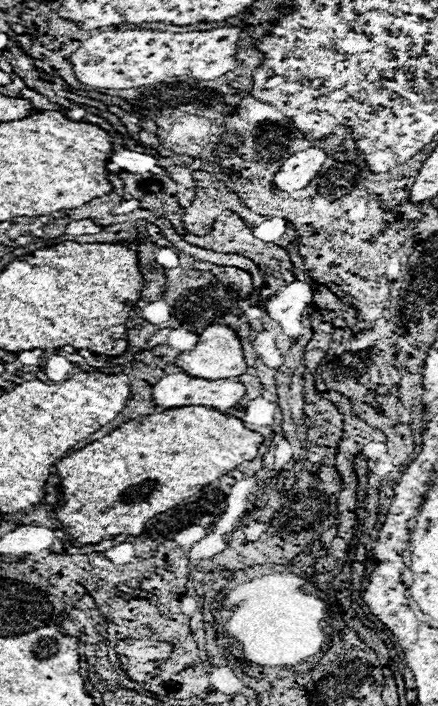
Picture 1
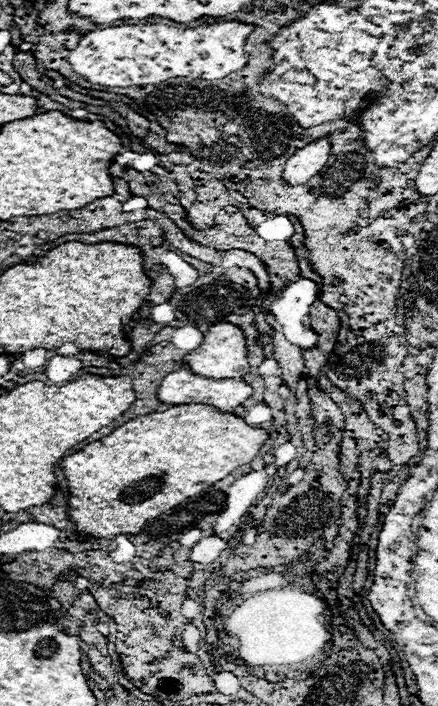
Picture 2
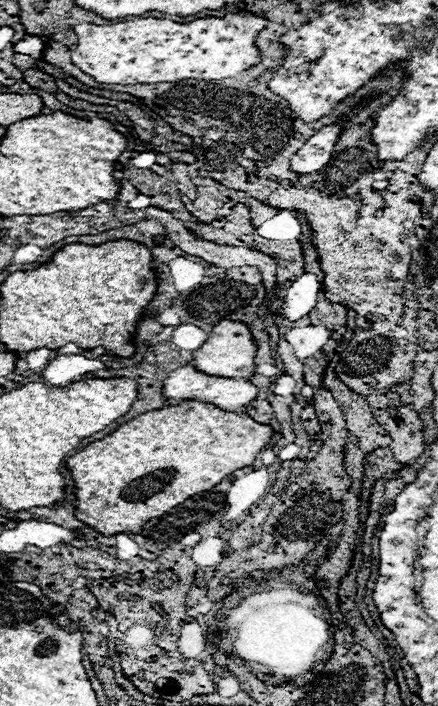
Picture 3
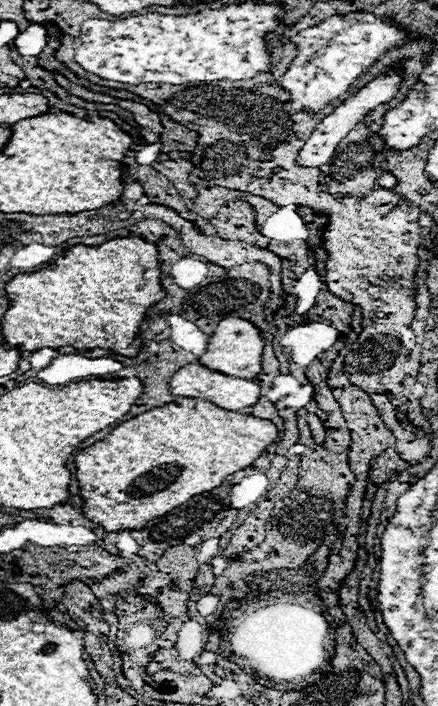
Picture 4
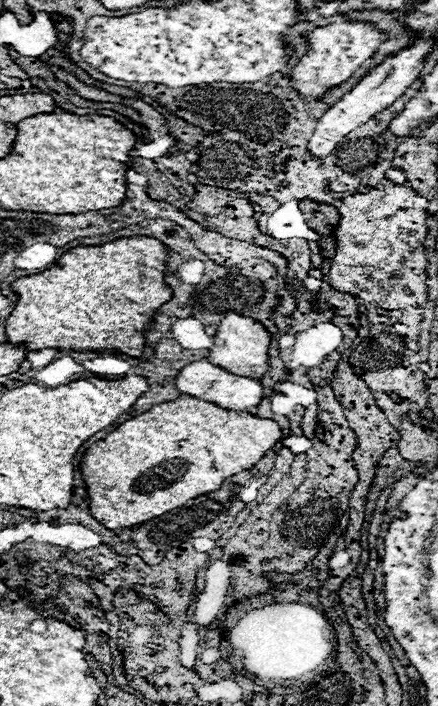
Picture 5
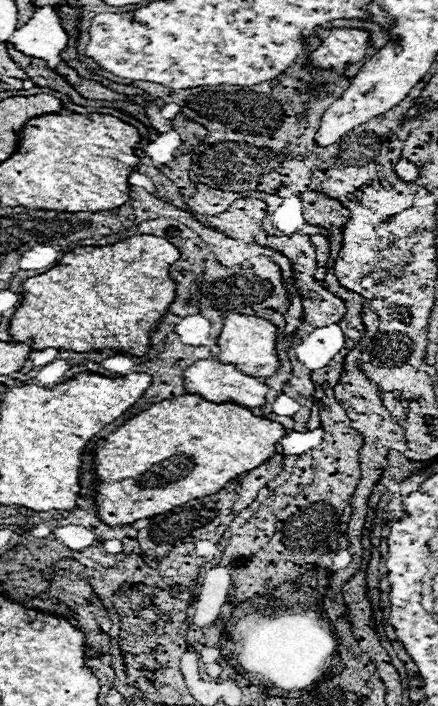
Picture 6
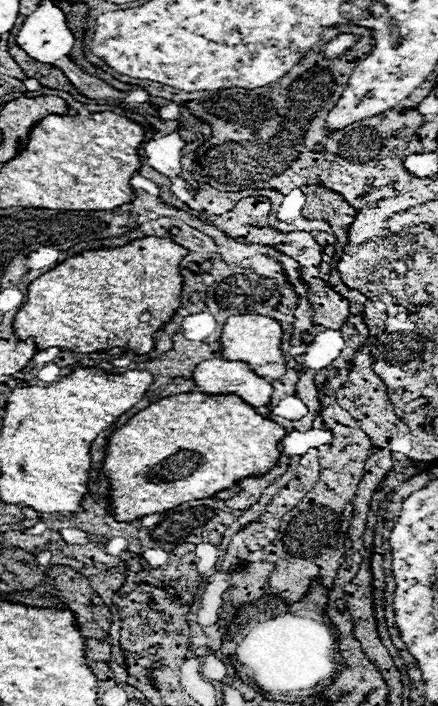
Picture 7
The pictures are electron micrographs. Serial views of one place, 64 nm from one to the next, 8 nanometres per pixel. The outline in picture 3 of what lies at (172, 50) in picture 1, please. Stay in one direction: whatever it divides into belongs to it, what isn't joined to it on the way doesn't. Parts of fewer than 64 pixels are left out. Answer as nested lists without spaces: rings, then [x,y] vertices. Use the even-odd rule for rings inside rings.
[[[244,10],[226,12],[222,18],[204,16],[192,22],[174,22],[166,18],[136,18],[116,24],[78,24],[74,30],[78,34],[78,48],[72,52],[72,62],[104,84],[156,84],[156,82],[182,82],[182,80],[222,80],[238,78],[244,70],[260,64],[260,52],[256,48],[256,36],[268,26],[268,18],[256,16]]]

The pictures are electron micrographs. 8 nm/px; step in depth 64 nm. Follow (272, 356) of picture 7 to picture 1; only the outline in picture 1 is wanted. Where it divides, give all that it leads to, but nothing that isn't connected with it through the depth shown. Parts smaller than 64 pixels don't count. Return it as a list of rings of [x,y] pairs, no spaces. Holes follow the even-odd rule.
[[[212,324],[212,326],[208,326],[208,328],[200,334],[198,344],[196,344],[192,350],[182,352],[182,354],[178,356],[178,360],[176,360],[176,364],[178,364],[184,372],[188,372],[190,376],[198,376],[198,378],[204,378],[204,380],[238,378],[238,376],[242,376],[242,374],[248,370],[238,332],[232,330],[230,326],[224,326],[224,324]]]

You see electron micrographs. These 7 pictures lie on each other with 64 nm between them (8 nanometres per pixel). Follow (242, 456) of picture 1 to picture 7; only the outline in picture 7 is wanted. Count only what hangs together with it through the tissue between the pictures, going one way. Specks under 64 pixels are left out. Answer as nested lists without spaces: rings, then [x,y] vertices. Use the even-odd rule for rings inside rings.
[[[184,392],[166,396],[134,414],[122,428],[114,430],[108,440],[102,470],[110,478],[112,512],[120,522],[132,522],[148,514],[166,512],[188,500],[212,498],[248,476],[264,474],[274,468],[280,458],[278,444],[284,436],[286,430],[280,424],[260,416],[236,394],[208,396],[202,392]]]

